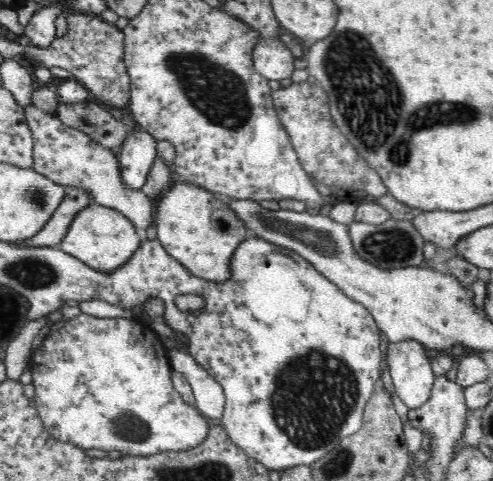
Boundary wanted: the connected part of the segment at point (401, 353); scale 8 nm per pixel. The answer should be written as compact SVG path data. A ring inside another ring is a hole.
M416 341L387 342L387 362L396 396L406 406L422 406L428 398L436 375L431 369L425 347Z

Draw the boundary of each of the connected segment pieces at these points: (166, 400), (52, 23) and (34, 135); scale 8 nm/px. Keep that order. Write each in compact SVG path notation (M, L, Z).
M80 314L74 320L66 322L62 328L52 330L44 342L36 348L32 360L32 385L36 389L35 397L31 399L34 404L35 412L38 413L39 420L42 421L46 432L50 433L53 438L64 443L71 443L84 451L96 449L106 452L120 452L122 455L156 455L162 451L186 450L190 446L198 446L202 442L203 436L206 435L207 426L209 425L203 414L199 412L196 406L190 406L184 402L182 395L175 390L172 383L171 366L168 361L168 350L161 344L157 335L147 325L128 318L94 318L88 314Z
M59 3L48 4L32 16L29 23L24 26L23 34L30 38L32 45L47 49L52 44L53 39L56 38L56 16L60 13L62 13L62 11Z
M28 108L24 123L31 132L31 168L54 184L65 188L82 189L90 193L91 200L108 206L127 216L144 233L154 221L151 220L150 197L136 187L130 187L121 177L121 166L117 154L94 142L85 131L42 112L40 108Z

